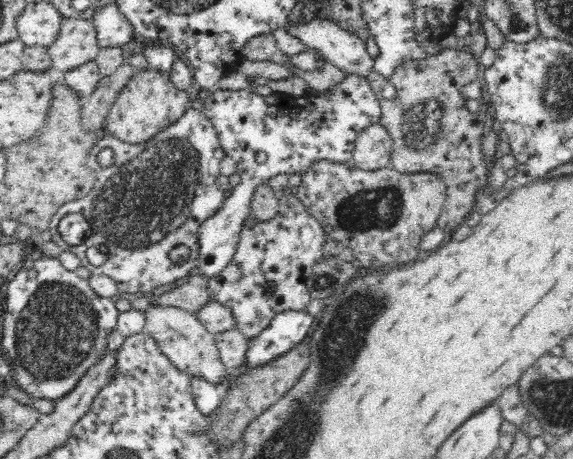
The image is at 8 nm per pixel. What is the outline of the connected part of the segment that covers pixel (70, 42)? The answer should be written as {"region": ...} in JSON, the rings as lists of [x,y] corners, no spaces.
{"region":[[[64,17],[60,22],[58,38],[47,47],[52,71],[61,75],[88,61],[95,61],[100,48],[92,20]]]}

